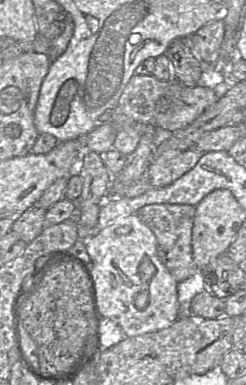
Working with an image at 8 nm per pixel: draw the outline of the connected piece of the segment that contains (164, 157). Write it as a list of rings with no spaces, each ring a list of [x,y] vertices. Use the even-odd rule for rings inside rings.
[[[194,149],[186,151],[168,151],[156,157],[146,172],[151,187],[162,188],[170,185],[190,171],[204,153]]]

